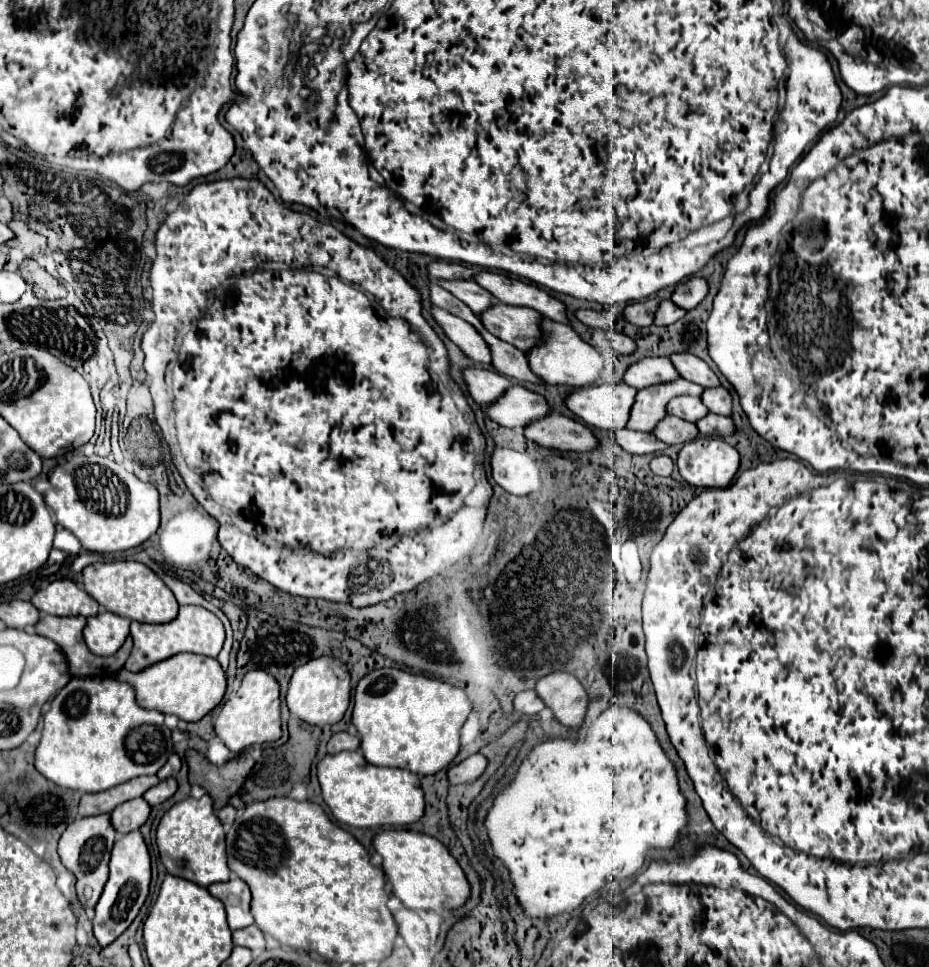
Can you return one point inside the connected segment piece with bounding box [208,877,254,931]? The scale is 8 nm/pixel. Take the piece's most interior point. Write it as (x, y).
(235, 895)

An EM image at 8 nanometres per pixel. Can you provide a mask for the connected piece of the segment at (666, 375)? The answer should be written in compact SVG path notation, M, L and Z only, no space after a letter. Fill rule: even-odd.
M644 357L626 369L622 379L634 389L644 389L648 385L674 381L678 379L678 373L668 357Z

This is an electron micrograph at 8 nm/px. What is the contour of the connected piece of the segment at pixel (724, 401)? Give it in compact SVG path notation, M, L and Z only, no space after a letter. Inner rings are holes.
M710 387L704 389L704 393L700 395L702 403L708 407L708 411L718 413L718 415L730 415L732 409L732 397L724 387Z

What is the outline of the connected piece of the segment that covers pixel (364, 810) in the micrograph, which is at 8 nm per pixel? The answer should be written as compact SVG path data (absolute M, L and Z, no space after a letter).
M340 751L326 755L316 767L318 783L324 803L334 817L352 827L380 827L380 825L406 825L414 823L424 813L424 793L420 779L408 769L390 769L370 765L362 751Z

